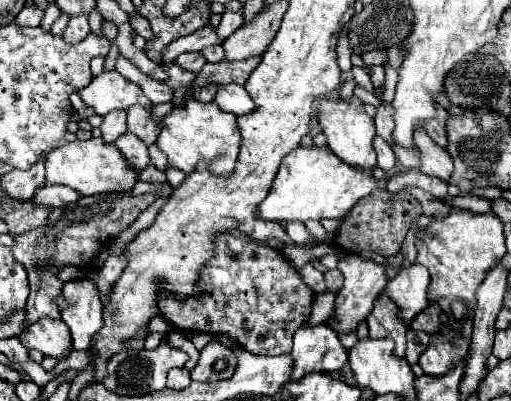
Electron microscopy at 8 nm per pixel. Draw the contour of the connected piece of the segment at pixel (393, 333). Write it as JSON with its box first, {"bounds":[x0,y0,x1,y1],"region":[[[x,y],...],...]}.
{"bounds":[366,292,408,356],"region":[[[380,292],[380,296],[374,302],[374,310],[366,318],[370,328],[370,338],[392,338],[396,342],[394,354],[404,356],[406,352],[406,332],[408,328],[398,316],[396,304],[388,298],[386,292]]]}

